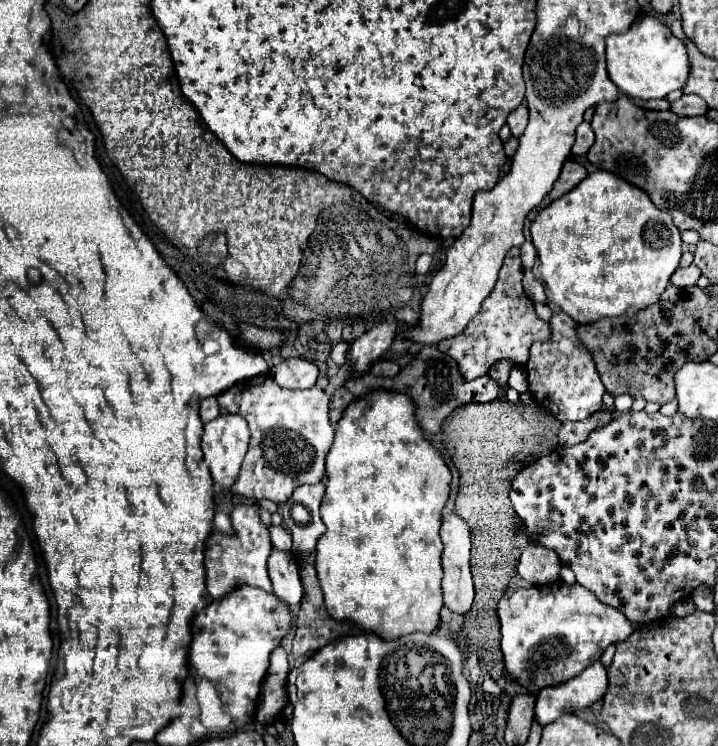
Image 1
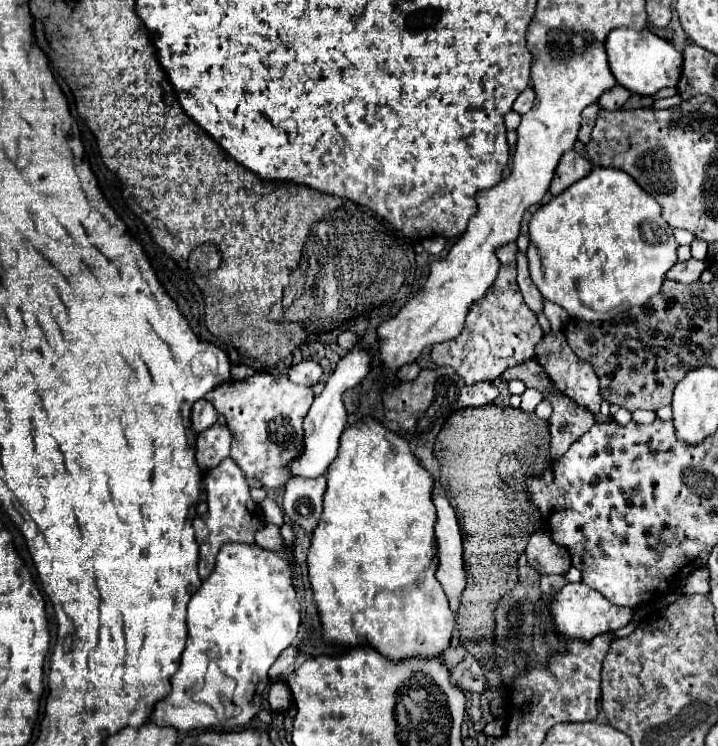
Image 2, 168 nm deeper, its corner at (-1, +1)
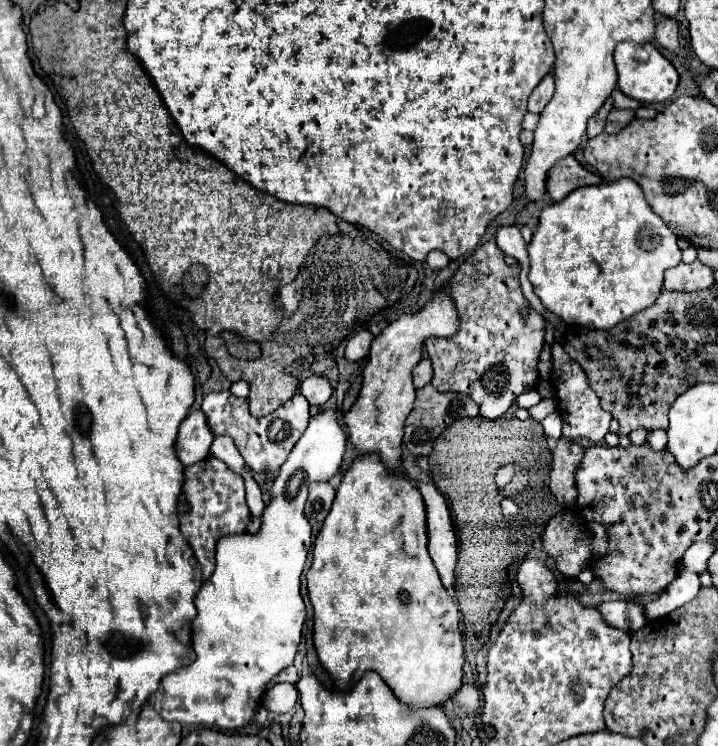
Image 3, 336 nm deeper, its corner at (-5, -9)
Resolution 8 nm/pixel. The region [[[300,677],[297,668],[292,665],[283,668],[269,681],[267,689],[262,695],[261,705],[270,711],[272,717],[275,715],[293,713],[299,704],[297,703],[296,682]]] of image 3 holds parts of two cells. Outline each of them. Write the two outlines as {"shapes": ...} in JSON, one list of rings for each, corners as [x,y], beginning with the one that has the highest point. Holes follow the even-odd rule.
{"shapes":[[[[294,665],[288,666],[286,668],[283,668],[283,670],[281,670],[279,674],[277,674],[277,676],[272,678],[269,681],[267,687],[271,688],[271,686],[274,686],[274,684],[278,684],[280,682],[286,682],[288,684],[290,683],[296,685],[296,682],[298,682],[297,679],[299,677],[300,675],[297,668]]],[[[280,682],[271,688],[267,687],[262,695],[261,705],[275,715],[293,713],[299,704],[297,703],[297,688],[294,684]]]]}

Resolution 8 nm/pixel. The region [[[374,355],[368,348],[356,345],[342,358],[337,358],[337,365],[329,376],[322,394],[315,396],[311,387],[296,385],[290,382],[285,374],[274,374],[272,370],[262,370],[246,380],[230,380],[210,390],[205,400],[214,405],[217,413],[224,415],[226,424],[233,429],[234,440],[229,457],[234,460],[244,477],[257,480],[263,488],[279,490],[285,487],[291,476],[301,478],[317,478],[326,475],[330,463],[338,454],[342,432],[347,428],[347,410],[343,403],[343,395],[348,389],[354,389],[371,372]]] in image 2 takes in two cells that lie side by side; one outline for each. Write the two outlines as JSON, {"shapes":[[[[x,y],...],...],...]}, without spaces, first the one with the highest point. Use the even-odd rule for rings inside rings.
{"shapes":[[[[356,345],[342,358],[337,358],[337,365],[331,376],[329,376],[322,394],[314,397],[314,402],[303,423],[305,450],[301,457],[289,464],[289,471],[293,477],[317,478],[326,475],[330,463],[338,454],[339,441],[342,432],[347,428],[347,410],[343,403],[343,395],[348,389],[354,389],[361,384],[362,380],[371,372],[371,364],[374,355],[370,354],[368,348]]],[[[262,370],[246,380],[230,380],[210,390],[205,400],[224,415],[233,429],[234,440],[229,457],[234,460],[244,477],[257,480],[263,488],[279,490],[290,479],[289,464],[305,450],[303,423],[314,402],[311,387],[290,382],[285,374]]]]}

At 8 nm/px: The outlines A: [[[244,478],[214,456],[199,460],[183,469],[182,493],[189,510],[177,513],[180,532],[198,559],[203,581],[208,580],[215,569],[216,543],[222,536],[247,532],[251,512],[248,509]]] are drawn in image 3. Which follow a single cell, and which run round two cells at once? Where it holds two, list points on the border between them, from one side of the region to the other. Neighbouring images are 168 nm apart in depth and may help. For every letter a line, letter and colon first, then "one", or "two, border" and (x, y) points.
A: one

